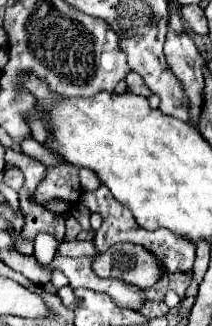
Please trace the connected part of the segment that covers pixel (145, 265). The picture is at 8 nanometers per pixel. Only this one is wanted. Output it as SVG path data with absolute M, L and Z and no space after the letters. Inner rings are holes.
M118 243L106 253L98 255L92 265L98 277L122 279L140 289L148 289L164 277L160 261L144 247L132 243Z

